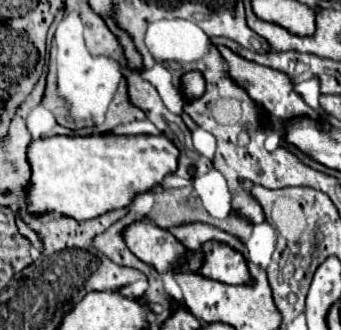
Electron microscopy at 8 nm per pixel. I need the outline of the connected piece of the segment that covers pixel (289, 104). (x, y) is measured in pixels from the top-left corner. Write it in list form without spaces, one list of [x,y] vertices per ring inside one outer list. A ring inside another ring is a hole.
[[[217,45],[217,49],[219,49],[223,61],[227,63],[227,75],[229,75],[241,89],[245,89],[247,95],[249,95],[255,103],[263,105],[263,109],[267,109],[267,113],[269,113],[271,117],[281,119],[281,117],[293,117],[293,113],[309,113],[309,117],[321,119],[321,115],[315,113],[315,111],[293,91],[293,85],[291,85],[289,77],[285,77],[285,73],[275,71],[275,69],[269,69],[269,67],[263,67],[263,65],[257,65],[257,63],[253,63],[253,61],[247,61],[247,59],[243,59],[243,57],[235,55],[231,49],[227,49],[227,47],[223,47],[223,45]]]

